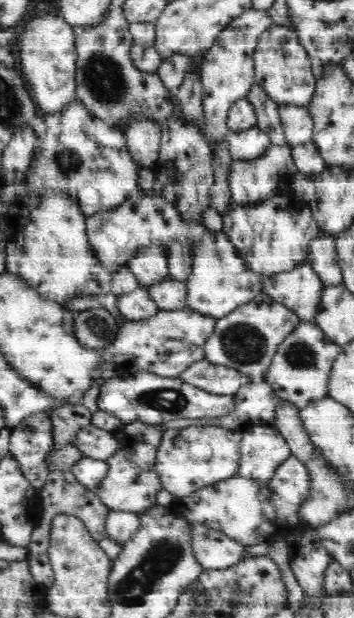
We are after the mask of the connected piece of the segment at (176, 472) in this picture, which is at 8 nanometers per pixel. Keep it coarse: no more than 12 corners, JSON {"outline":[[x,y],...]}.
{"outline":[[167,429],[156,473],[177,498],[237,475],[241,432]]}

